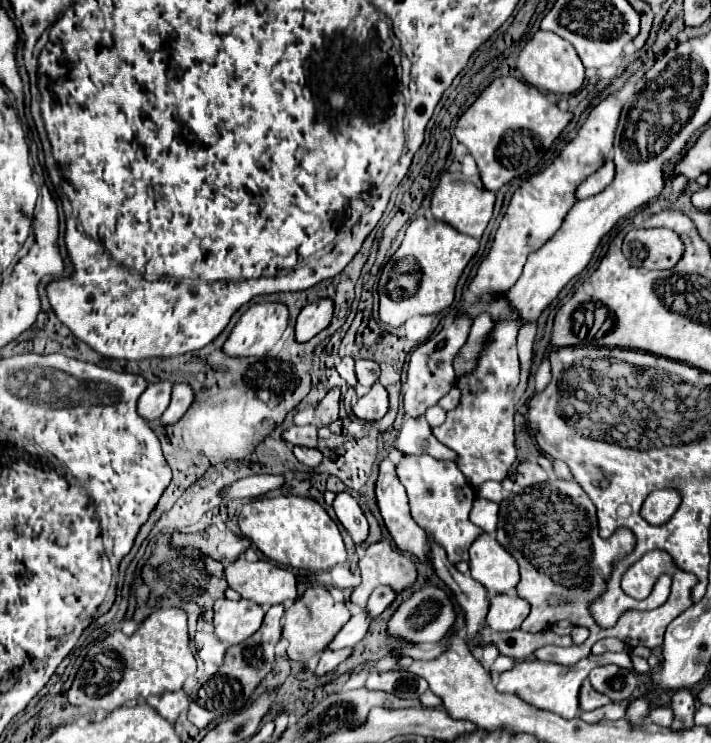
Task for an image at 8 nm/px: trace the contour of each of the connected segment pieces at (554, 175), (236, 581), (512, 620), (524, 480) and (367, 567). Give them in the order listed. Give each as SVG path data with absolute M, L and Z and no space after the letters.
M610 95L600 105L596 105L590 111L586 123L580 127L578 137L574 137L570 143L566 143L566 147L552 161L552 165L548 165L540 173L526 179L514 191L510 205L506 209L506 215L502 217L500 227L494 235L492 247L490 247L488 255L484 257L484 261L480 263L476 277L468 285L470 293L474 293L476 297L490 295L490 293L504 295L518 281L528 253L540 249L560 229L566 213L576 203L578 185L586 177L596 173L604 165L604 161L610 157L620 111L622 111L622 107L616 101L616 95Z
M236 559L226 565L224 575L230 589L234 589L242 599L254 601L262 607L296 599L294 573L270 561L250 563L246 559Z
M514 593L494 595L490 599L490 611L486 621L488 621L488 627L494 631L514 631L514 629L520 629L528 613L530 613L530 605L518 595Z
M522 461L516 469L516 485L520 485L520 487L544 483L546 479L548 479L546 471L536 461Z
M378 541L364 551L364 557L358 561L362 571L362 583L352 591L352 601L358 607L366 607L370 593L378 585L388 585L396 593L410 589L418 577L412 557L400 553L392 543Z

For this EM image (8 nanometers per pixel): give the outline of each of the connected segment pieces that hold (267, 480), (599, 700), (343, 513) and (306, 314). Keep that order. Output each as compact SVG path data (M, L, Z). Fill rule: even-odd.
M252 475L236 481L224 497L260 497L272 489L278 489L284 485L284 475Z
M588 679L582 683L578 699L580 699L580 711L592 711L592 709L596 709L596 707L600 707L600 705L610 703L608 697L604 697L602 693L598 693L598 691L594 691L594 689L590 687L590 681L588 681Z
M338 493L332 507L338 521L344 525L344 529L354 539L354 543L362 545L362 541L368 537L368 523L356 499L350 493Z
M318 299L306 305L296 319L296 341L300 343L310 341L314 335L326 329L330 325L332 311L334 311L332 299Z

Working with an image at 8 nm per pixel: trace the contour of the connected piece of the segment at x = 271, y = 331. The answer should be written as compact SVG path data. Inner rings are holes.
M254 303L230 331L222 351L230 357L262 357L282 337L288 325L284 303Z

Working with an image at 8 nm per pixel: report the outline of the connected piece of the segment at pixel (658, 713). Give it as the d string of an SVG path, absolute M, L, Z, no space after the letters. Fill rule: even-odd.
M660 705L660 707L654 707L650 711L650 721L652 723L658 723L658 725L670 725L672 723L672 709L666 707L666 705Z

